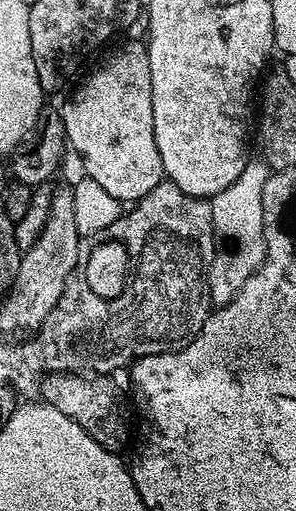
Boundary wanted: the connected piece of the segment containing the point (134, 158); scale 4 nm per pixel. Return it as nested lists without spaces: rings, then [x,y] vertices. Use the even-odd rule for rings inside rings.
[[[126,43],[118,47],[73,93],[70,100],[60,107],[62,124],[66,130],[67,144],[82,158],[85,178],[96,181],[107,193],[112,193],[119,203],[133,204],[142,199],[158,183],[163,182],[162,162],[154,140],[152,125],[152,85],[146,43]]]

